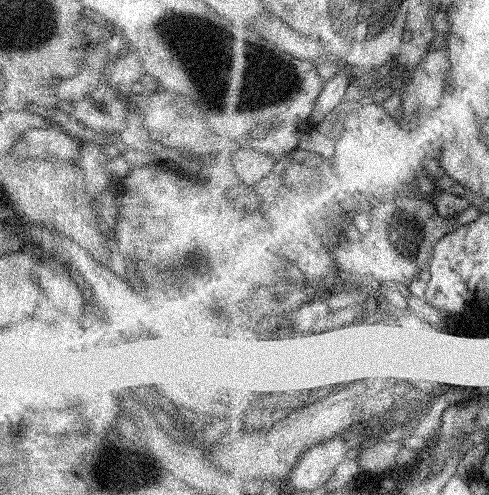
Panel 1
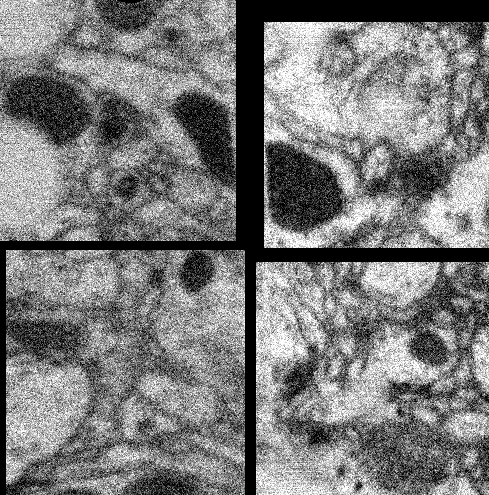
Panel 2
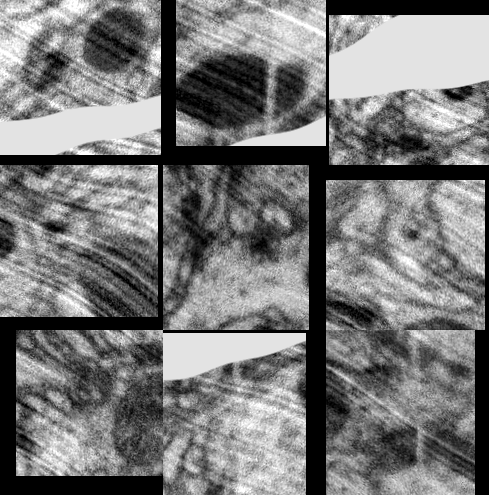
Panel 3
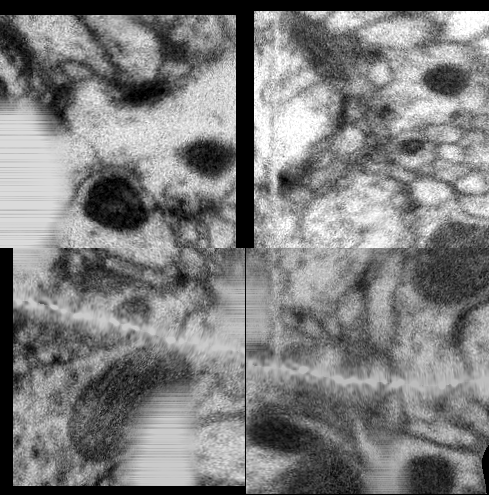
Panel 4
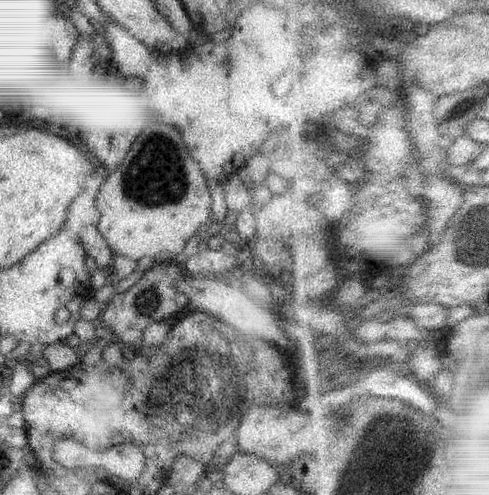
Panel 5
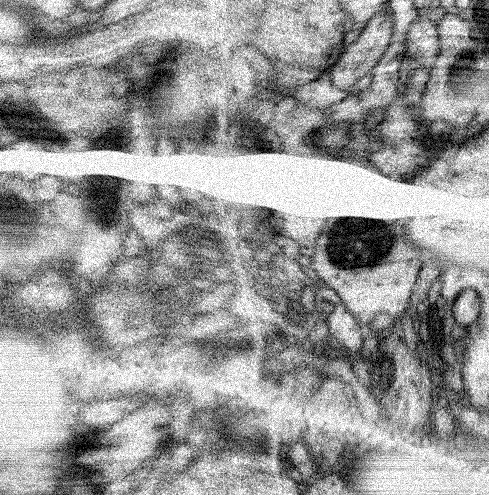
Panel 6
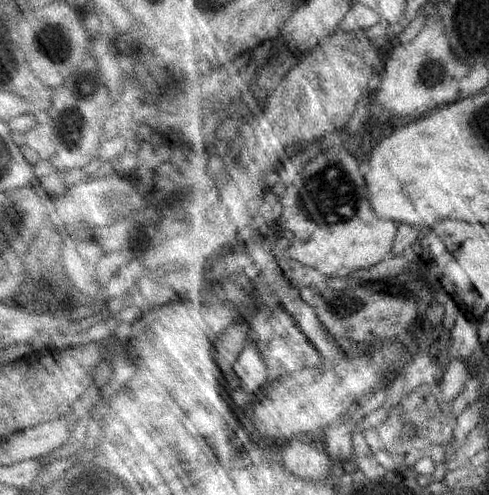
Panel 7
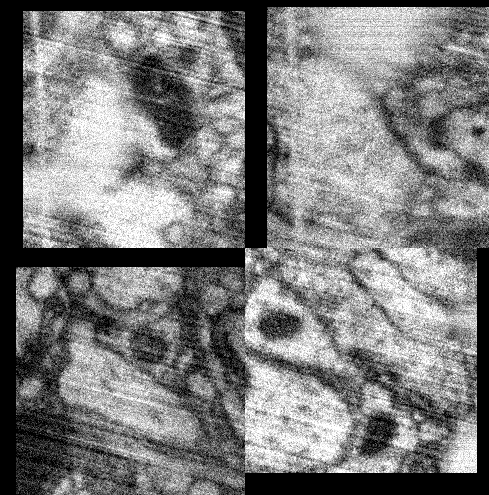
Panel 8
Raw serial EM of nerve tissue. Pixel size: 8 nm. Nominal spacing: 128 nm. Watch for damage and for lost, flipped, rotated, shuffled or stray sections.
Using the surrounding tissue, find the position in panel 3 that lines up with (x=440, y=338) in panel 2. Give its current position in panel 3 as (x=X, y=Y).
(x=402, y=153)

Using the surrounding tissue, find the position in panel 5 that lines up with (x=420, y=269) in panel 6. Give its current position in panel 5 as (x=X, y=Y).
(x=101, y=237)

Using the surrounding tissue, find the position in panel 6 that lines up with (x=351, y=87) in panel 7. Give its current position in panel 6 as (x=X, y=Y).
(x=369, y=123)

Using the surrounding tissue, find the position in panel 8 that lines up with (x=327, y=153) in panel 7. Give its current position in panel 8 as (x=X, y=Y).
(x=371, y=383)

